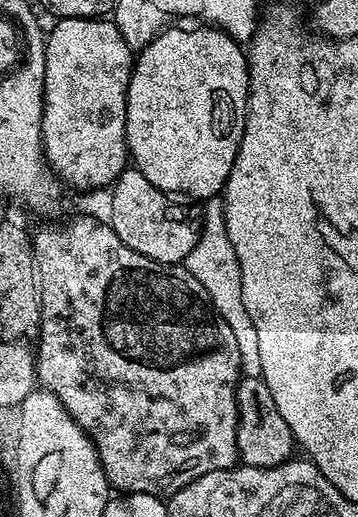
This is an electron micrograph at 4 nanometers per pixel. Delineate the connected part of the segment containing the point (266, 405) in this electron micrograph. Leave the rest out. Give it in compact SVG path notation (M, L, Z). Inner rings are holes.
M244 376L236 386L236 450L239 459L250 468L273 468L282 466L293 459L298 445L292 436L290 426L286 426L286 418L278 414L278 406L274 406L274 394L270 394L270 386L260 376Z

